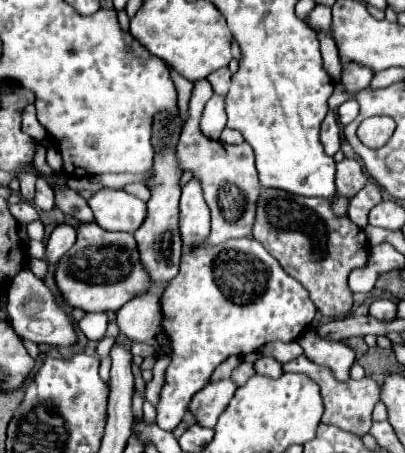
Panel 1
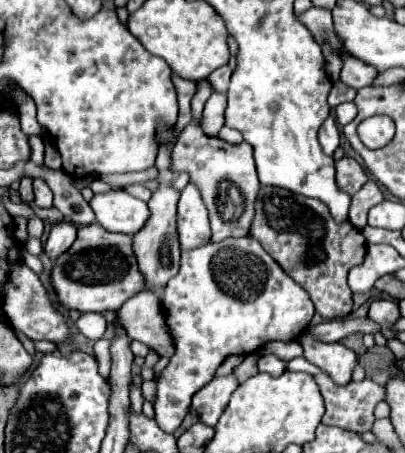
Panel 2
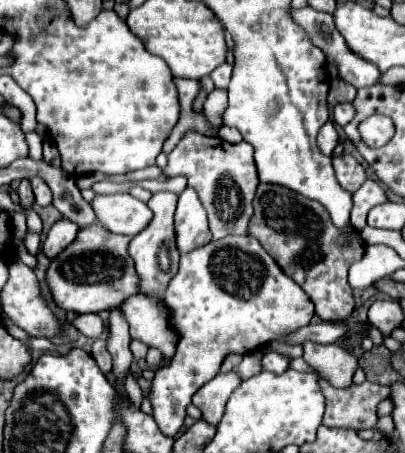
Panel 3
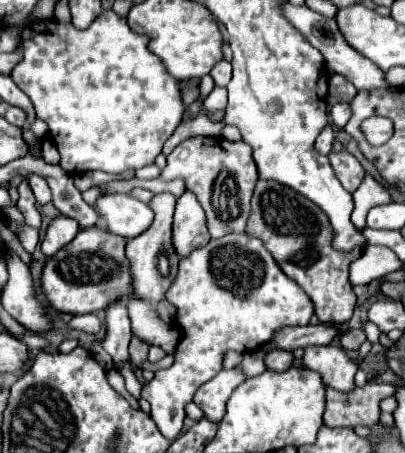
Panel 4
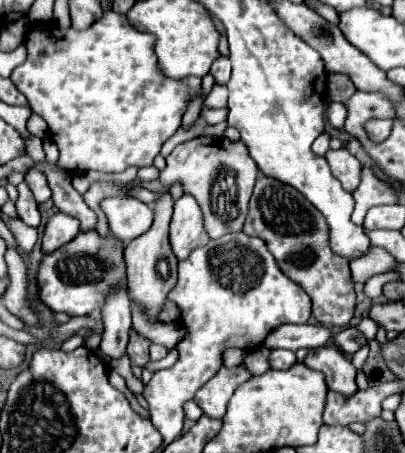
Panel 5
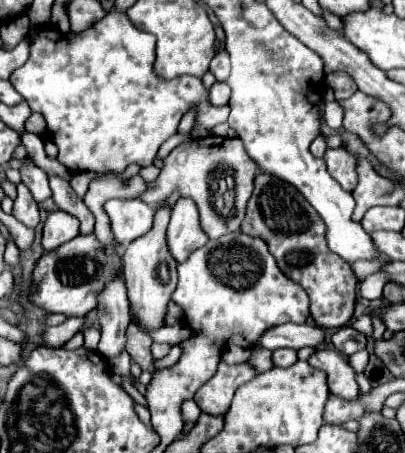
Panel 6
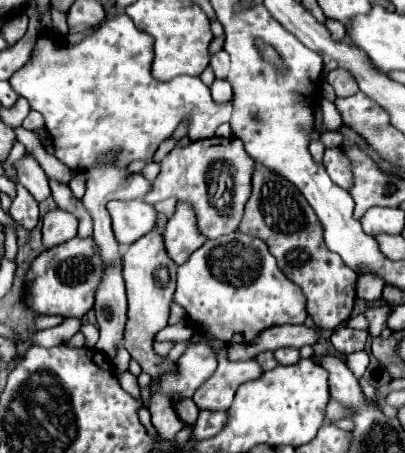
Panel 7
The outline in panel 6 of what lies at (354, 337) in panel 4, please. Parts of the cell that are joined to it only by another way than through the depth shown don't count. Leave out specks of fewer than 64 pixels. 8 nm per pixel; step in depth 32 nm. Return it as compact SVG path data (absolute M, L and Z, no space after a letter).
M346 326L346 328L340 328L334 336L332 336L332 344L338 352L346 354L346 356L352 356L354 352L362 350L366 346L366 336L358 330L354 330L352 326Z

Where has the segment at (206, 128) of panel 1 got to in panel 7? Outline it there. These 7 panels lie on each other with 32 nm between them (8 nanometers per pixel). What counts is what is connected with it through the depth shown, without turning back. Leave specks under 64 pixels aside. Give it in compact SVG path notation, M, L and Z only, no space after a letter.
M214 80L210 90L212 90L212 100L228 102L232 98L232 88L230 88L230 84L226 80Z

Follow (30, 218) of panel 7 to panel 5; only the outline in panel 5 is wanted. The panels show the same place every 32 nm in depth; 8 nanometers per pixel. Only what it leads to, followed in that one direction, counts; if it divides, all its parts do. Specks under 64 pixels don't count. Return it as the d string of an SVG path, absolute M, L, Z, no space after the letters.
M26 182L18 184L18 194L20 194L20 196L18 196L18 200L16 200L16 208L18 208L18 214L20 214L22 222L28 224L28 226L38 228L38 226L40 226L38 204L36 204L36 200L34 200L34 196L32 196L32 192L30 192L30 188L28 188Z

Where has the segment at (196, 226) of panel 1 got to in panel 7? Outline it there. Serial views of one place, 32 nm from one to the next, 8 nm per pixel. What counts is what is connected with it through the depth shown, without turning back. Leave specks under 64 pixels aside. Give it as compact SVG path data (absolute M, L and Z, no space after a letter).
M178 202L164 230L164 242L170 258L180 266L206 240L208 238L204 238L196 228L196 212L192 212L192 204Z

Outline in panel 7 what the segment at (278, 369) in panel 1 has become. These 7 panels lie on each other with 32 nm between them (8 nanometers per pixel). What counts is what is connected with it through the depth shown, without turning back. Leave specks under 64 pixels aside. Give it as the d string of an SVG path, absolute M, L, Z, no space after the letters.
M280 348L280 350L276 350L276 352L274 352L274 356L276 356L276 362L278 362L280 366L296 364L296 362L300 360L300 356L298 356L298 350L296 350L296 348Z

